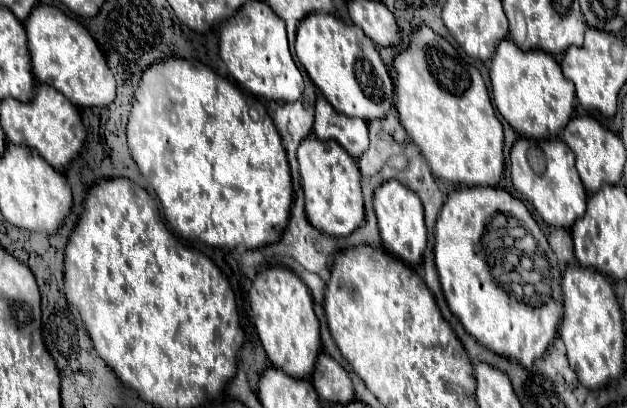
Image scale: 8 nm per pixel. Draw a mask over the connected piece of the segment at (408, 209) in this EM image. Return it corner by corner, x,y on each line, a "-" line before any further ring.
386,181
382,183
376,193
374,193
374,209
378,217
378,227
380,227
380,237
384,247
404,261
410,267
418,267
422,261
424,249
426,249
426,225
424,225
424,209
414,191
404,187
398,181

